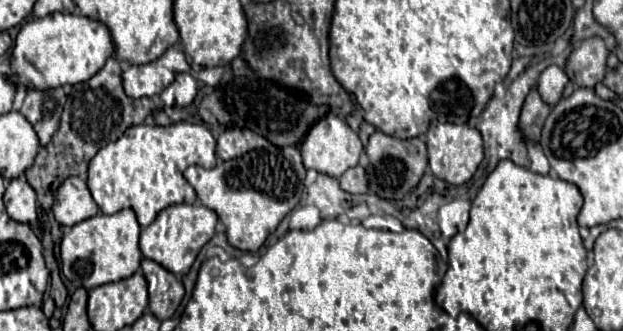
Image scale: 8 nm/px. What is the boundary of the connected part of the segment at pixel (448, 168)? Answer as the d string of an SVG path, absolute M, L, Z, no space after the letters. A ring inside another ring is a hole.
M432 122L429 131L425 135L427 151L429 151L429 167L435 177L451 183L451 185L463 185L467 183L473 173L477 171L479 163L483 161L483 139L477 129L471 129L467 125L453 125L453 123Z

